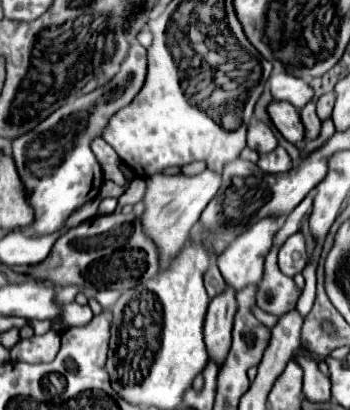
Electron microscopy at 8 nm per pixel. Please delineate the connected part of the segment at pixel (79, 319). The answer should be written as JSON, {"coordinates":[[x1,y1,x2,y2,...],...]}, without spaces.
{"coordinates":[[77,302,63,304,61,316,59,316,61,324,67,326,67,328,71,328,71,326,85,326,85,324,91,322,91,318,93,318,91,308,89,306,81,306]]}

